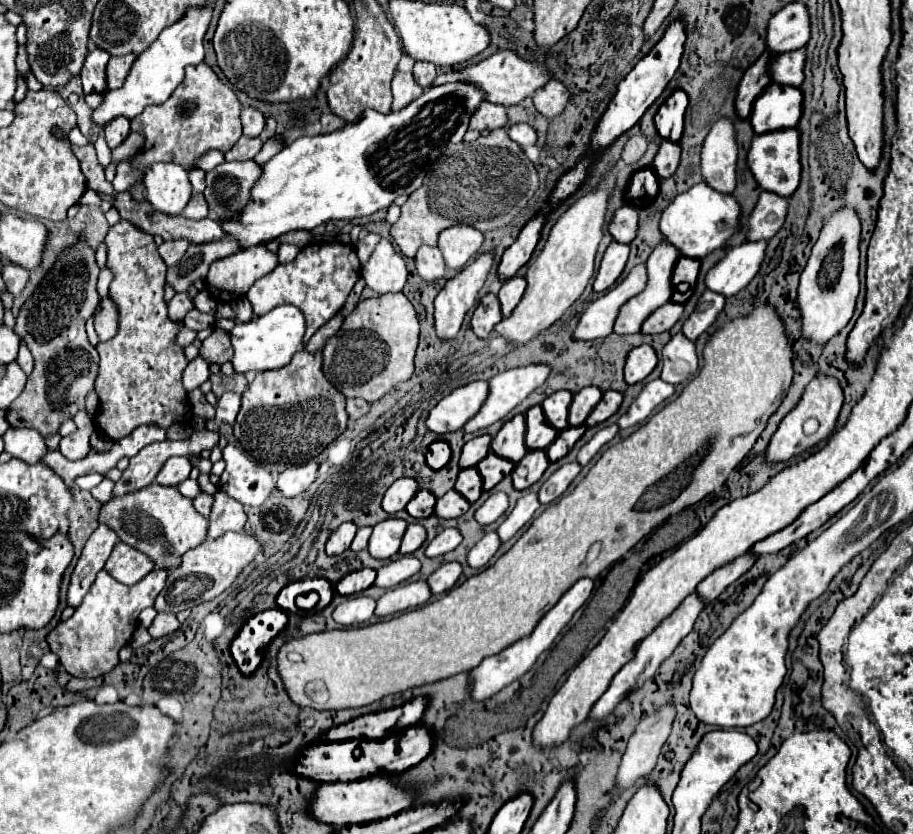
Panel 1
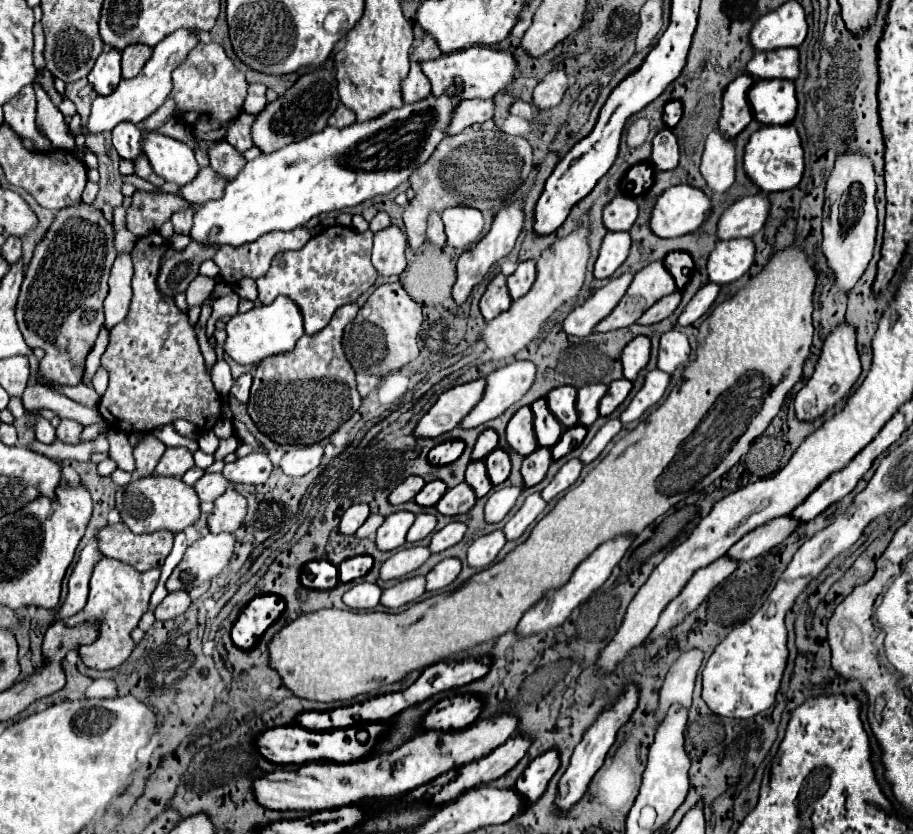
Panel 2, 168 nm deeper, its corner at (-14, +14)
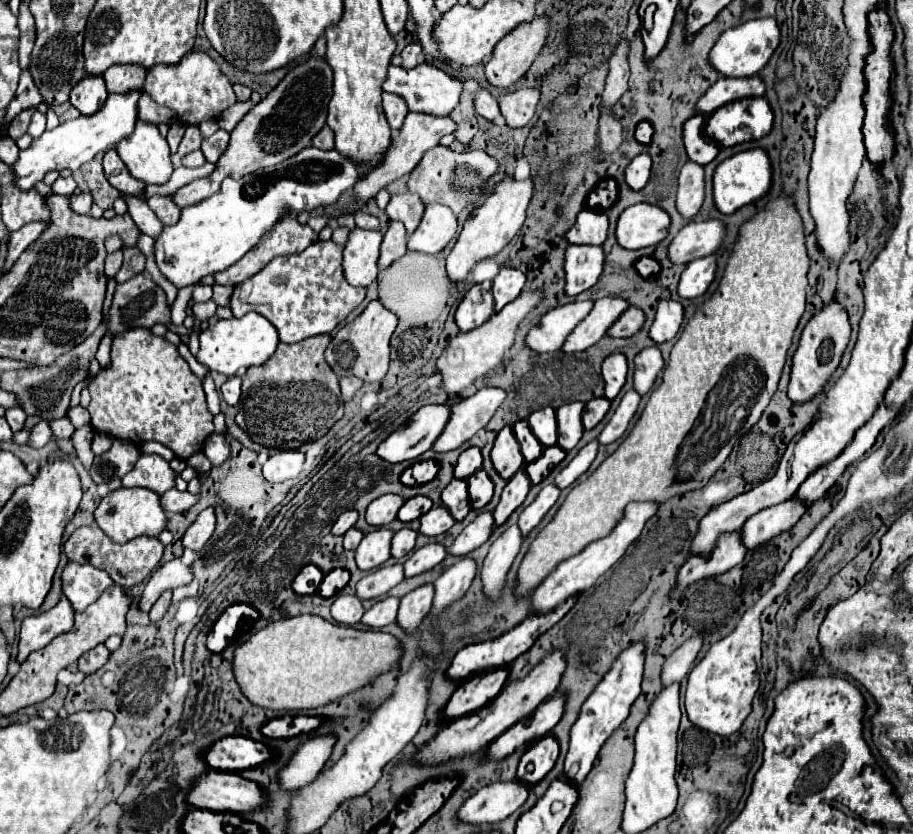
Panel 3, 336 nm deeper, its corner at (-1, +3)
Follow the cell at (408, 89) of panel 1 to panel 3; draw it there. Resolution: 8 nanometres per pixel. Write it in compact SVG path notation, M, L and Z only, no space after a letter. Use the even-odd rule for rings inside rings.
M383 93L383 111L385 111L387 121L389 121L389 127L391 127L393 135L395 135L395 131L401 129L403 119L409 113L405 99L399 97L399 95L395 95L395 93Z

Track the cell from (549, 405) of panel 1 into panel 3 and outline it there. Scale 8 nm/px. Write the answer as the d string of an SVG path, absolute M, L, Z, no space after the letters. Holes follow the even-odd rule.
M553 407L537 409L529 415L529 427L543 447L557 443L557 415Z

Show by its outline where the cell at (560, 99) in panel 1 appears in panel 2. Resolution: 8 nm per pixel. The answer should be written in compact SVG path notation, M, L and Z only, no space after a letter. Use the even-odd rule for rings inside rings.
M552 70L534 88L534 92L532 92L532 104L536 108L540 108L540 110L554 108L554 106L560 104L566 88L568 88L568 76L562 70Z

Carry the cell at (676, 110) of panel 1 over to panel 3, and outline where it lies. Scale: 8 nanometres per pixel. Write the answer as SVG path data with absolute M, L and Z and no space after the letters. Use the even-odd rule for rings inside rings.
M641 121L641 123L637 125L635 139L637 139L639 143L645 143L645 145L649 145L649 143L651 143L651 137L653 137L653 125L651 125L649 121Z

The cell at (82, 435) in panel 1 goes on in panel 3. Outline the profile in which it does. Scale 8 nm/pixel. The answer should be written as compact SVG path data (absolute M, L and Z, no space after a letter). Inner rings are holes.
M45 421L37 423L33 429L31 429L31 439L29 439L29 447L45 447L49 441L53 439L53 431L49 429L49 425Z

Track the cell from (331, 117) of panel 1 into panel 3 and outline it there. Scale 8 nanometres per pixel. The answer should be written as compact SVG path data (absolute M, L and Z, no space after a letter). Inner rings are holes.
M323 127L315 137L313 137L313 145L319 147L319 149L333 149L335 147L335 141L333 141L333 131L331 127Z

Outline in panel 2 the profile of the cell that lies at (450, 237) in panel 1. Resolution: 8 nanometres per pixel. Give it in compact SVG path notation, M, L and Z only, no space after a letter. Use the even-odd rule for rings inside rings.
M452 206L442 212L444 232L448 246L468 250L476 240L482 238L484 218L480 210L468 206Z

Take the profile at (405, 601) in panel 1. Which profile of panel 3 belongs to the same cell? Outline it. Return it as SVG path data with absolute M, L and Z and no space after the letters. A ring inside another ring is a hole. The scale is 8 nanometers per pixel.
M387 597L383 601L377 601L369 611L365 611L361 623L373 627L373 629L381 629L389 623L393 623L397 619L397 609L399 609L399 597Z

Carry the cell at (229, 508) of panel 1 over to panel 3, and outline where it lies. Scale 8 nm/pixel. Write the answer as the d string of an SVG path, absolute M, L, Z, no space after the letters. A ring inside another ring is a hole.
M215 507L201 511L199 517L195 519L195 523L183 535L183 547L189 547L193 551L201 551L215 531L215 521L217 521Z

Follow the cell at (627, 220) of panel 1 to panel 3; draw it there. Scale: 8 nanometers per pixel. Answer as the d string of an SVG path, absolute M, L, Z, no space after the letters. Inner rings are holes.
M583 209L577 215L577 223L567 231L567 241L575 245L603 245L607 239L609 219L601 211Z

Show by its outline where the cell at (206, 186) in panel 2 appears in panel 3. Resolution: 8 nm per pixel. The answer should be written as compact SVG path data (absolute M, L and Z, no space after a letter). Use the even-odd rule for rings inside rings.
M311 57L305 63L299 63L295 69L291 69L287 73L287 77L265 99L261 99L243 117L243 121L231 131L229 147L221 155L217 169L209 177L195 179L189 185L181 187L173 195L173 203L181 209L195 205L201 199L207 199L215 191L219 191L221 181L227 175L239 179L257 169L279 165L285 159L289 159L291 155L299 153L303 147L311 145L313 135L317 135L317 131L325 125L325 119L327 119L327 105L331 99L331 83L333 83L333 73L325 59Z

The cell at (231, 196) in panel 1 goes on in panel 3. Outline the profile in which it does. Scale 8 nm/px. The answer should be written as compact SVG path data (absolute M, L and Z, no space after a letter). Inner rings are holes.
M197 149L197 151L189 153L189 155L185 155L181 163L183 163L185 167L201 167L201 165L205 165L205 163L207 163L207 159L205 159L203 151L201 151L201 149Z

